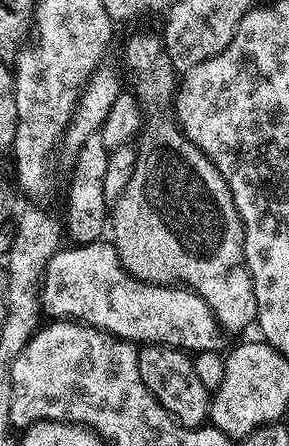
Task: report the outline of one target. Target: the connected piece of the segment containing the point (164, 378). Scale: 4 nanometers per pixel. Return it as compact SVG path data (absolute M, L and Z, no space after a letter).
M146 345L138 352L140 377L144 385L156 397L156 401L182 427L200 427L210 418L212 393L204 387L196 375L194 360L187 352L176 347Z

